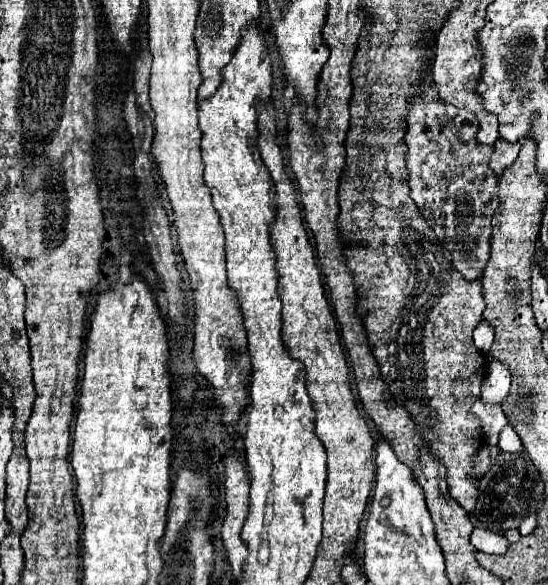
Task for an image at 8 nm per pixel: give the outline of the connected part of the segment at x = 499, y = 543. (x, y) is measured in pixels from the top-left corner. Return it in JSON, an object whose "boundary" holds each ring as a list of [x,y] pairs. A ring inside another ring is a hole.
{"boundary":[[[473,530],[471,544],[485,554],[505,554],[507,552],[507,538],[501,534],[493,534],[489,530]]]}

